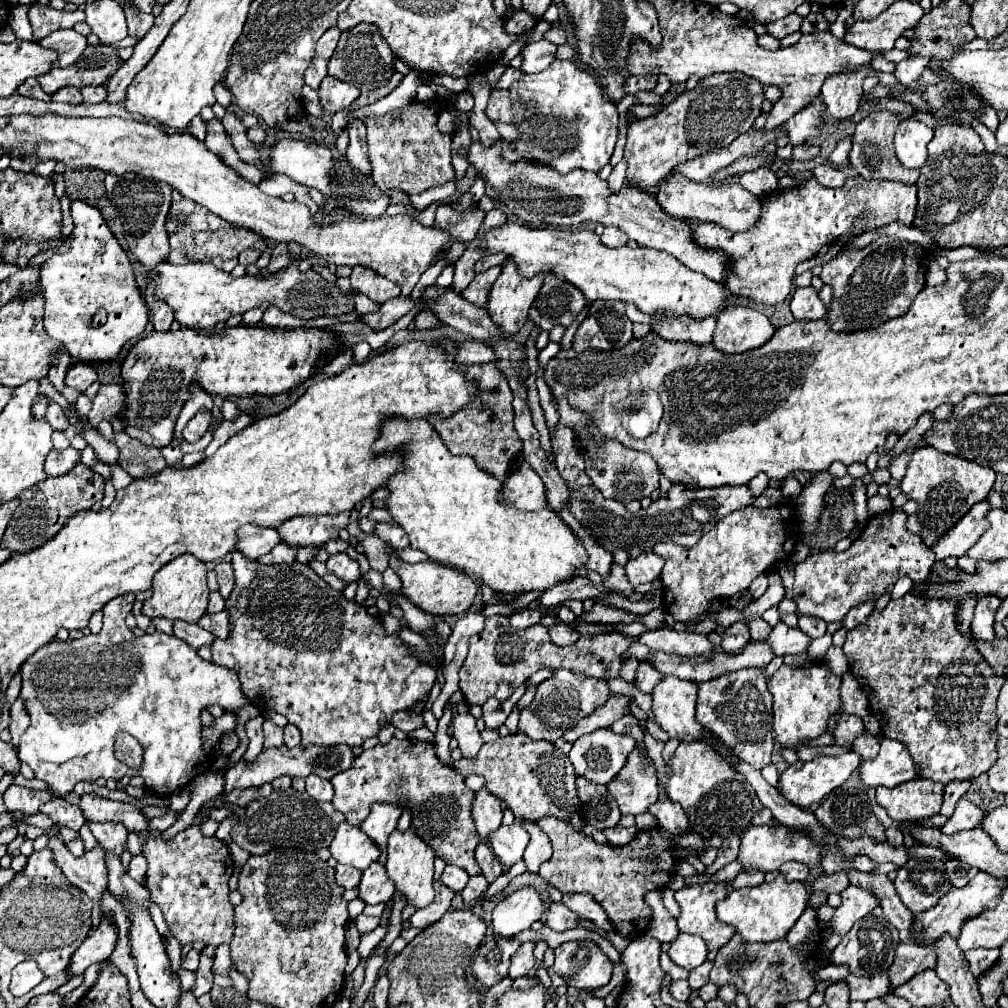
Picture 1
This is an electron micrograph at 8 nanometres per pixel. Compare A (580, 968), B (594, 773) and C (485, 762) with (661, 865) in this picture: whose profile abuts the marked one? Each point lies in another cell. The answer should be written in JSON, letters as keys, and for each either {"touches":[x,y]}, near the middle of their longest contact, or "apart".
{"A":"apart","B":"apart","C":{"touches":[562,820]}}

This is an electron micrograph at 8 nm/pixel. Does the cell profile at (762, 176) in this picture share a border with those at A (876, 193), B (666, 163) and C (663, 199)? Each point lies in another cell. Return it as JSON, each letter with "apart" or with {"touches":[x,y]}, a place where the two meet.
{"A":{"touches":[767,192]},"B":"apart","C":{"touches":[747,190]}}

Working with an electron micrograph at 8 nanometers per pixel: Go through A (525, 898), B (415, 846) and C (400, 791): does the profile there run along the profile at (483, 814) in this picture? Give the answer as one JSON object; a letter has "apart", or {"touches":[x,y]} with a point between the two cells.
{"A":"apart","B":"apart","C":{"touches":[473,818]}}

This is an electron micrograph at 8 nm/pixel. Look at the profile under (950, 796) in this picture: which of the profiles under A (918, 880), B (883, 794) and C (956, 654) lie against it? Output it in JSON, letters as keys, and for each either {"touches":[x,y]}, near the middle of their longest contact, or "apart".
{"A":"apart","B":{"touches":[942,799]},"C":{"touches":[958,779]}}

